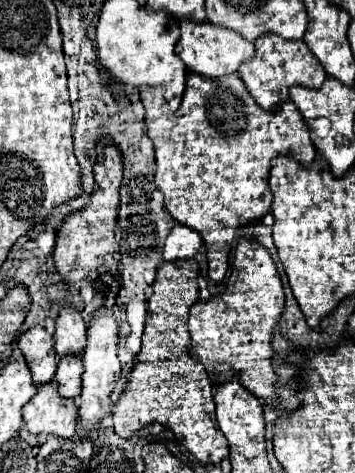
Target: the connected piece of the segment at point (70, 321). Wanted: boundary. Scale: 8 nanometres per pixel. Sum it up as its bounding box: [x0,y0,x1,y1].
[54,307,86,355]

